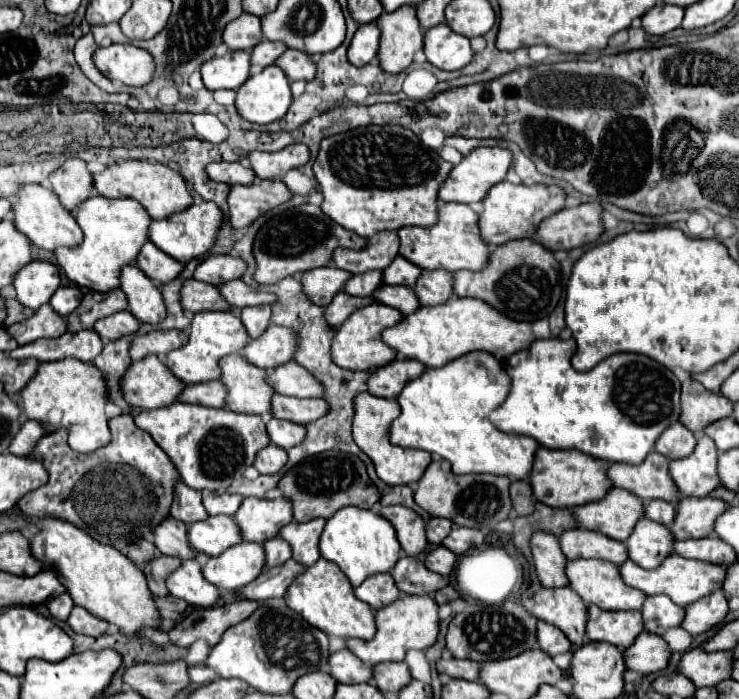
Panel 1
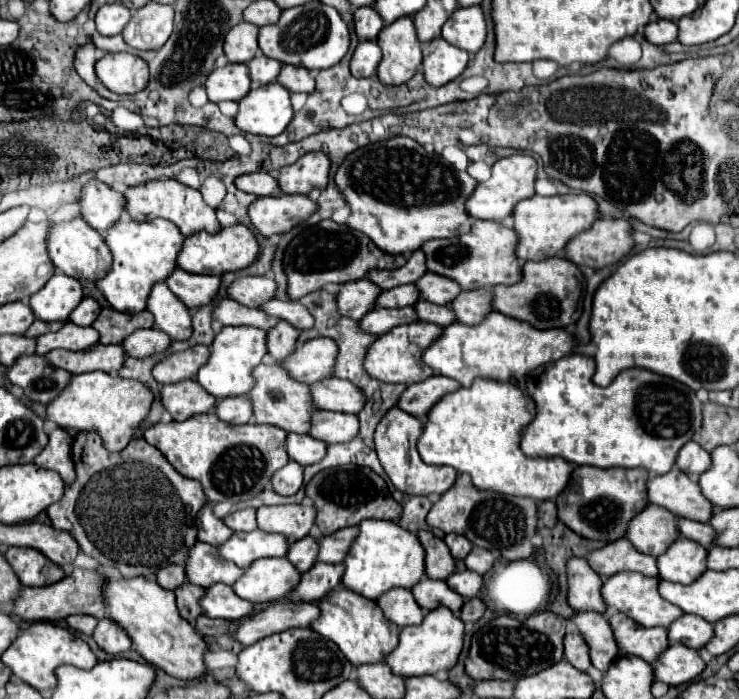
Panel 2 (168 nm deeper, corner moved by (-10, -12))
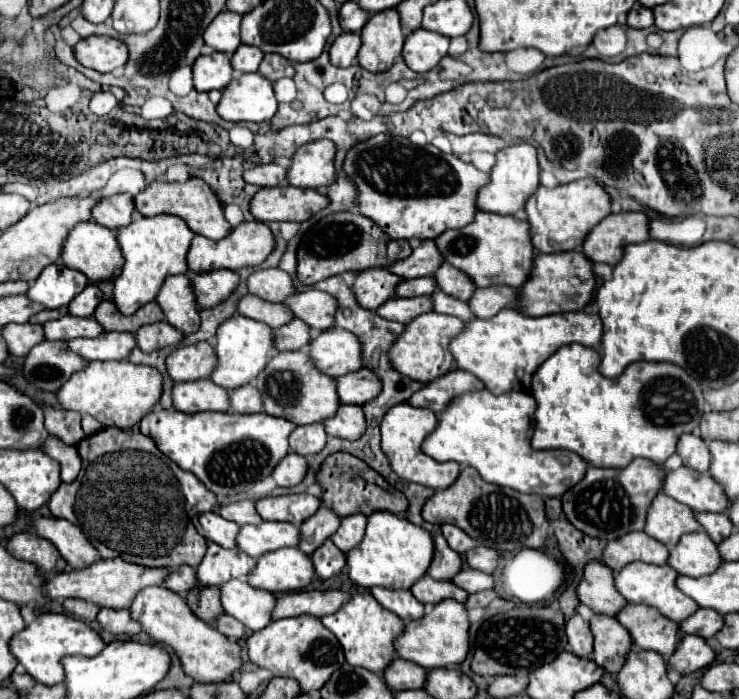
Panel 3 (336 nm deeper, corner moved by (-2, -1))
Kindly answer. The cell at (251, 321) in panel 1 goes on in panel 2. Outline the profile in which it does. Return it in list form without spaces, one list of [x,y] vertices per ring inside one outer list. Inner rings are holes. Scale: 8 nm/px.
[[[280,320],[274,328],[268,330],[266,334],[266,342],[268,342],[268,354],[276,360],[284,360],[294,348],[296,348],[296,338],[298,338],[298,330]]]

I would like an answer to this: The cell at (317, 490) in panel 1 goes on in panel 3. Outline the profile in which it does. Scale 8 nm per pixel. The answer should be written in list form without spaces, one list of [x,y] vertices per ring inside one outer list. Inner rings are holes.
[[[348,453],[330,455],[324,461],[322,471],[318,473],[318,483],[324,489],[322,505],[332,507],[338,513],[338,517],[348,517],[348,515],[354,515],[354,513],[372,515],[376,511],[390,511],[390,513],[400,515],[410,505],[402,491],[388,485],[378,473],[374,473],[374,469],[370,469],[364,461],[360,461],[358,457],[348,455]]]

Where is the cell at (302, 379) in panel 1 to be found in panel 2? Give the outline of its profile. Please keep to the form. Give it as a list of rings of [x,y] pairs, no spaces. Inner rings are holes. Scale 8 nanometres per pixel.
[[[324,378],[314,382],[310,384],[310,396],[322,410],[358,414],[358,408],[362,408],[362,392],[358,392],[358,388],[354,388],[348,380]]]

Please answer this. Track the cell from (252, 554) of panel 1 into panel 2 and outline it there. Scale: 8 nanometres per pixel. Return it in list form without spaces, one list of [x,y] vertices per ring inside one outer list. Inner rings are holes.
[[[260,558],[244,570],[232,590],[252,604],[276,602],[286,598],[298,580],[300,572],[286,558]]]

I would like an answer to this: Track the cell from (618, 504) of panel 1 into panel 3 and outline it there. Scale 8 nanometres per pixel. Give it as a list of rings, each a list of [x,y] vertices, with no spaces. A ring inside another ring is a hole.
[[[658,493],[654,503],[650,505],[646,527],[644,527],[644,531],[650,537],[668,545],[668,549],[674,547],[682,535],[694,533],[700,529],[702,525],[696,521],[694,511],[690,511],[686,505],[678,503],[676,499],[664,493]]]

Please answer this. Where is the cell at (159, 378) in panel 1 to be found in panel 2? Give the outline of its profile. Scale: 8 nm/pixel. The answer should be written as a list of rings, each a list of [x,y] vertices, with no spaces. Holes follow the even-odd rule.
[[[180,380],[174,384],[160,384],[160,402],[174,420],[186,420],[194,414],[210,412],[216,398],[210,396],[196,380]]]

